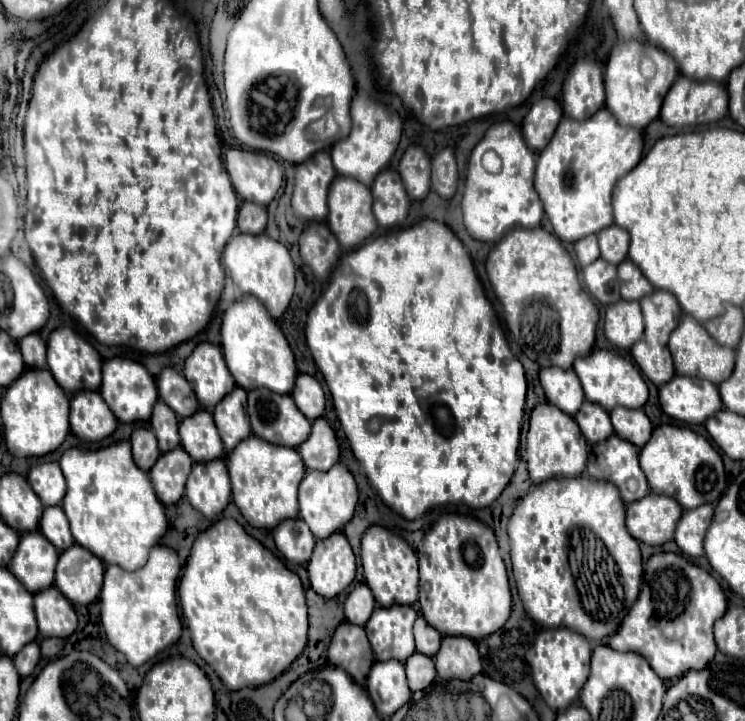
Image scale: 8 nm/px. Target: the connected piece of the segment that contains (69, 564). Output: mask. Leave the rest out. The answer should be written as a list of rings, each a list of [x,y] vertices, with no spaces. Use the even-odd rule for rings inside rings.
[[[79,544],[61,552],[55,568],[54,585],[73,604],[91,604],[99,598],[105,564]]]

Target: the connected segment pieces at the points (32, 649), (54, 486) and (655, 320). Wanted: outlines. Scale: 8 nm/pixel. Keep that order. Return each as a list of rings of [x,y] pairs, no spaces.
[[[33,642],[33,644],[27,644],[13,660],[15,660],[17,672],[19,672],[21,676],[29,676],[29,674],[35,670],[39,658],[41,658],[41,648],[39,648],[37,642]]]
[[[41,462],[33,466],[29,470],[27,480],[45,506],[61,504],[67,486],[65,486],[65,476],[57,462]]]
[[[653,290],[641,300],[641,310],[645,320],[645,340],[649,344],[665,346],[681,316],[677,298],[667,290]]]

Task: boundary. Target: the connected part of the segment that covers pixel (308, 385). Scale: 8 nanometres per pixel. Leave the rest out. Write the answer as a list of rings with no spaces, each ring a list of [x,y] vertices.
[[[299,374],[291,392],[297,408],[305,414],[307,420],[315,420],[323,416],[325,412],[325,394],[321,384],[309,376],[309,374]]]

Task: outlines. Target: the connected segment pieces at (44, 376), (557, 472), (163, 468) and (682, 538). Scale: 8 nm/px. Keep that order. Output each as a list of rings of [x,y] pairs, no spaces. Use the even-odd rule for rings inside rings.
[[[27,368],[1,400],[1,416],[7,448],[15,456],[43,456],[61,446],[69,432],[69,396],[57,388],[49,370]]]
[[[541,402],[533,408],[527,432],[527,468],[533,484],[541,484],[541,480],[553,476],[581,476],[585,472],[588,455],[587,440],[581,436],[577,422],[569,414],[549,402]]]
[[[181,446],[157,458],[157,464],[153,464],[153,468],[149,470],[149,476],[163,504],[175,504],[181,500],[191,466],[193,460]]]
[[[703,504],[701,508],[685,510],[677,522],[675,542],[689,556],[703,554],[703,538],[713,518],[713,504]]]

